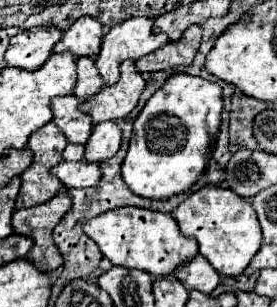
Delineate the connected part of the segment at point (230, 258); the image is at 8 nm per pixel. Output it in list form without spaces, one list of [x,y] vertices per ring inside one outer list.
[[[203,185],[199,191],[191,193],[179,203],[173,217],[183,235],[197,239],[199,253],[219,271],[219,275],[239,277],[261,247],[259,221],[255,219],[251,203],[219,185]]]

